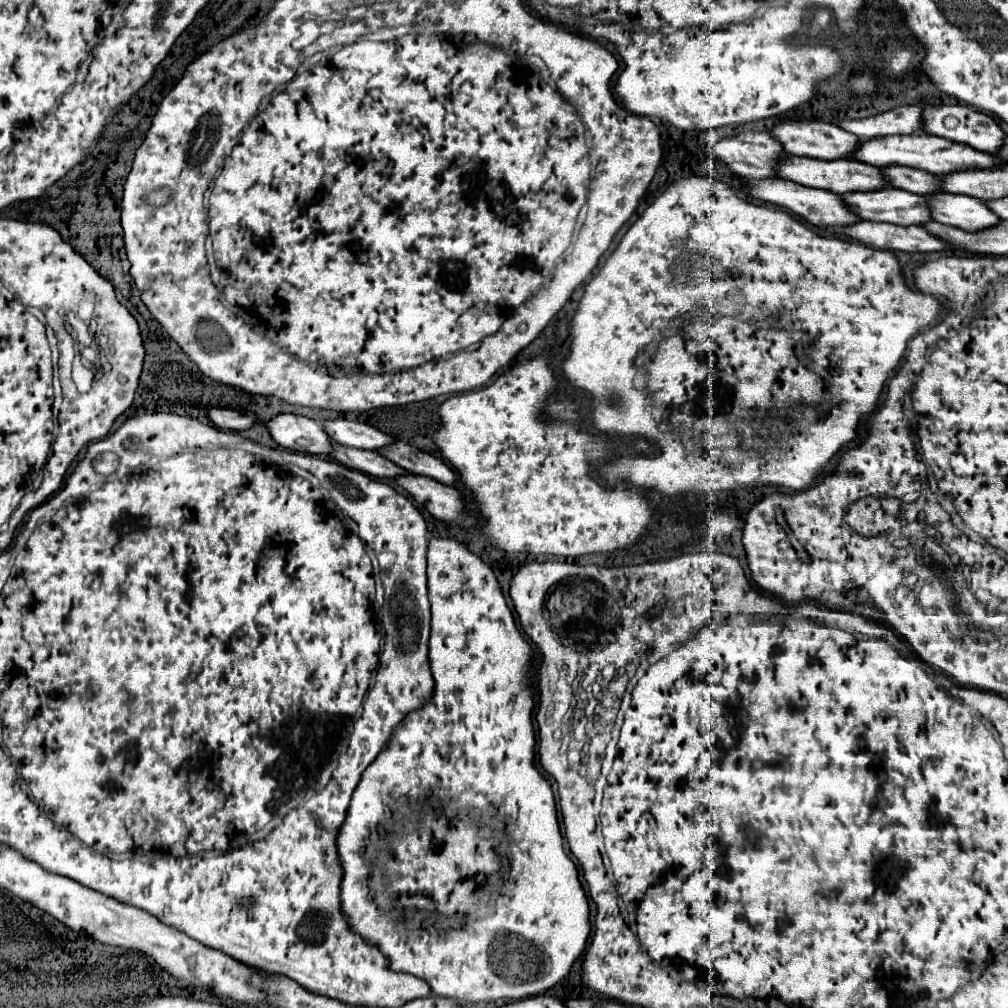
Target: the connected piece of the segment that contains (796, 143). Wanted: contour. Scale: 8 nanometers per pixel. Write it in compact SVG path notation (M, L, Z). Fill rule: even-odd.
M785 122L773 130L773 136L789 154L819 160L849 158L861 146L855 134L823 122Z

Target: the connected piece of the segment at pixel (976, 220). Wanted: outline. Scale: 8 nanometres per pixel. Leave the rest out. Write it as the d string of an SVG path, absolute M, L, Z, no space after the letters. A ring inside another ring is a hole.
M947 192L931 194L931 214L933 220L967 232L993 228L1001 220L989 210L985 202L969 196L947 194Z

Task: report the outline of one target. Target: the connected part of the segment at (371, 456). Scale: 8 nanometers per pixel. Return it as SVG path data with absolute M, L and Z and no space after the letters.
M335 442L331 456L337 462L373 478L397 478L397 476L409 474L407 470L401 470L401 466L397 466L395 462L389 462L387 458L381 458L381 454L373 450L355 450Z

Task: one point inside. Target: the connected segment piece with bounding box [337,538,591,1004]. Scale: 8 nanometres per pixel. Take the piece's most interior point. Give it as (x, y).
(471, 747)

